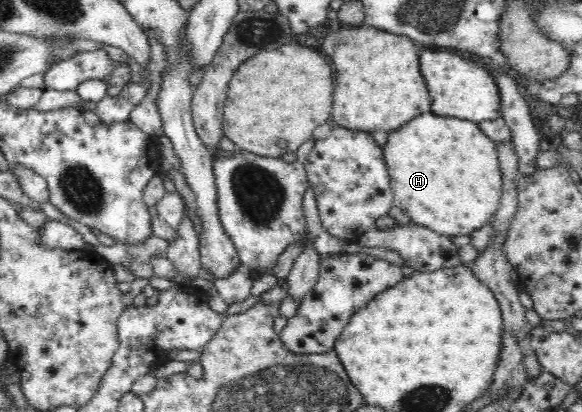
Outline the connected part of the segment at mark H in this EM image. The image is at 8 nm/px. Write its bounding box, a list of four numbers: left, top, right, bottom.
[383,113,502,237]

